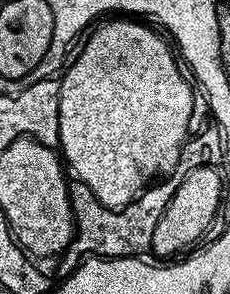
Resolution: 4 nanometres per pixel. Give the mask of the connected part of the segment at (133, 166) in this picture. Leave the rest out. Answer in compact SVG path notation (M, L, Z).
M131 18L107 21L84 42L83 49L76 54L75 61L66 65L59 80L58 151L70 175L85 182L97 202L106 208L116 208L127 195L140 192L156 178L175 171L187 142L196 93L191 92L192 81L185 75L172 45L166 39L163 41L154 27L137 24Z

